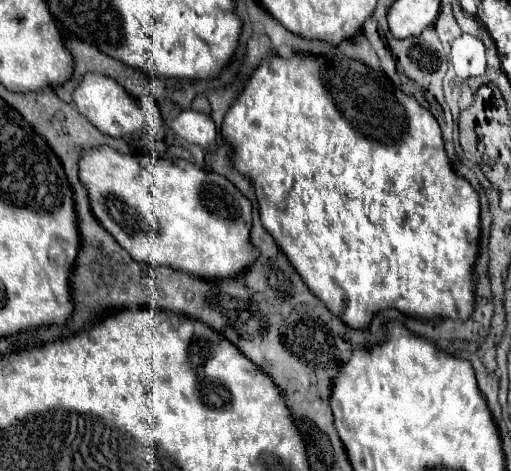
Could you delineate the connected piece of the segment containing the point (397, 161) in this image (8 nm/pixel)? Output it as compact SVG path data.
M272 54L252 72L252 80L246 82L242 94L228 108L222 122L222 132L226 142L234 146L236 168L244 176L248 176L254 184L264 228L280 244L280 250L288 256L296 272L304 278L306 286L330 308L332 314L340 316L344 324L348 324L350 328L366 330L370 328L372 318L380 310L390 310L390 308L396 308L400 314L422 320L434 320L434 318L468 320L468 316L472 314L472 304L476 302L474 262L478 258L478 240L480 240L478 192L470 186L466 178L460 178L454 172L442 144L440 126L430 114L430 110L420 106L414 96L398 90L386 74L370 70L360 62L346 58L326 60L322 56L312 56L312 54L296 54L292 58L280 58L278 54Z

